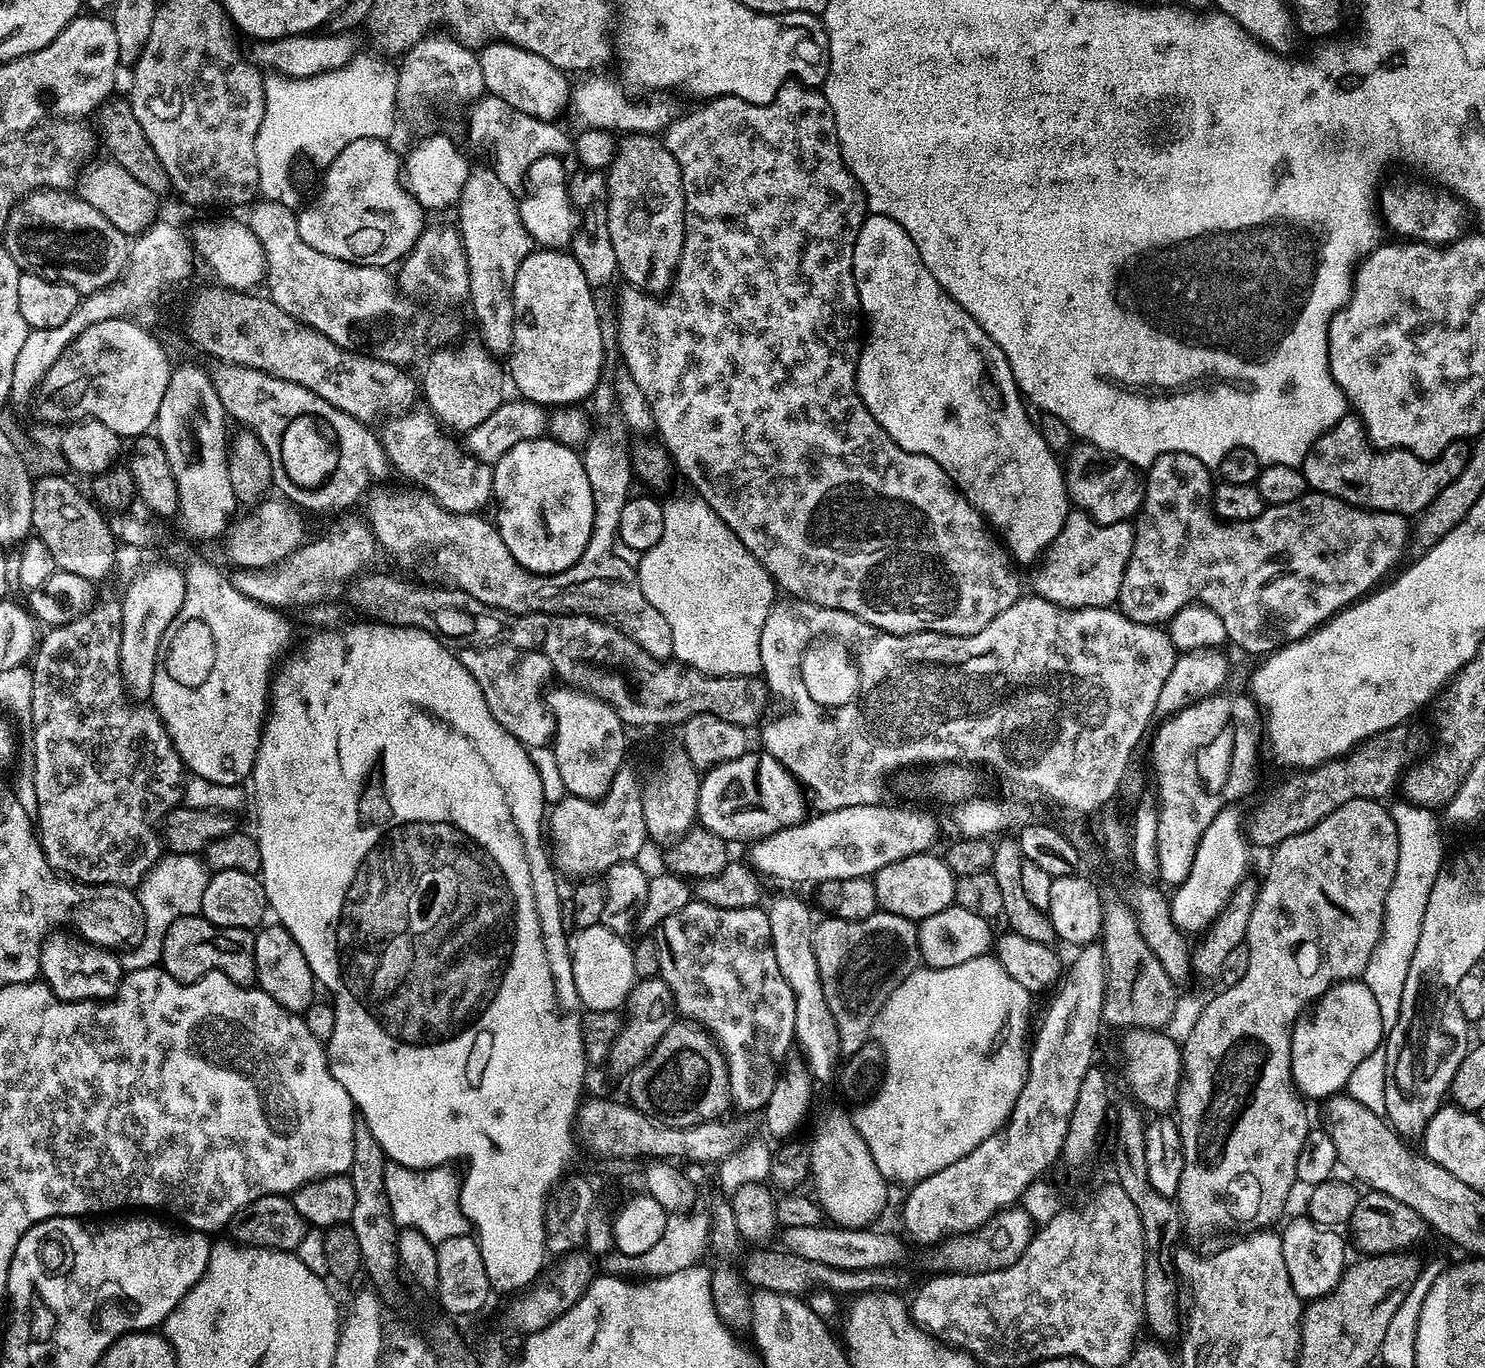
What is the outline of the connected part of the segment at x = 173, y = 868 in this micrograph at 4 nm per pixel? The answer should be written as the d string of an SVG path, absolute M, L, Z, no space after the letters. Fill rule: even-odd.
M168 852L157 860L136 888L143 910L143 927L138 943L121 953L120 965L123 971L146 969L159 963L166 930L180 917L199 915L209 875L204 862L193 853Z

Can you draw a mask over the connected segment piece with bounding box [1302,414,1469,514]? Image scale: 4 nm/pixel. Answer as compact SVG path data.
M1355 415L1343 416L1331 430L1324 433L1304 459L1302 471L1305 482L1312 492L1323 492L1325 496L1333 496L1345 500L1347 504L1367 506L1378 512L1398 512L1401 514L1423 513L1442 489L1452 484L1462 474L1468 462L1469 449L1463 443L1451 444L1443 456L1425 462L1415 456L1413 452L1399 450L1377 450L1372 447L1359 419Z

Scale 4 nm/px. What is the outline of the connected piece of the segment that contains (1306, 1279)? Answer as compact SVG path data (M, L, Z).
M1300 1214L1289 1222L1280 1232L1282 1242L1282 1258L1286 1258L1286 1271L1290 1273L1290 1282L1294 1286L1294 1294L1298 1294L1301 1302L1321 1300L1344 1276L1346 1259L1344 1260L1344 1240L1335 1228L1323 1228Z

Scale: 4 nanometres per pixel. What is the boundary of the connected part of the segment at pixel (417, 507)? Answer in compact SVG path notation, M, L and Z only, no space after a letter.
M623 423L604 424L600 429L593 431L588 439L582 445L582 459L584 469L586 470L586 479L590 481L590 494L594 494L594 526L590 534L590 542L586 546L586 550L578 558L578 562L574 562L574 566L570 566L566 570L556 572L552 576L539 576L536 572L526 570L514 558L514 554L510 554L510 550L506 550L506 542L502 542L500 531L496 528L495 523L491 519L483 520L485 517L480 514L461 514L459 512L448 511L445 505L431 495L425 494L420 490L412 490L416 492L380 492L368 504L368 514L366 520L371 525L372 532L375 536L376 543L381 549L384 548L388 552L393 552L396 556L412 556L419 548L436 548L436 568L445 576L449 585L461 588L466 594L470 594L474 598L478 598L478 602L486 602L486 606L498 606L498 610L506 610L507 612L559 612L561 614L579 614L581 616L595 616L597 620L605 620L606 623L614 625L615 628L625 632L634 642L638 642L638 646L642 646L642 650L646 650L646 654L650 654L659 660L668 660L672 656L672 643L670 642L670 626L666 626L666 618L662 618L662 614L658 614L658 610L654 610L654 606L650 606L650 602L646 602L646 598L640 589L640 581L636 578L633 565L622 562L622 558L618 558L618 554L614 554L613 544L617 541L617 532L619 530L619 516L622 514L624 505L630 499L628 487L634 481L634 473L632 470L632 454L630 451L630 443L628 444L629 429Z

